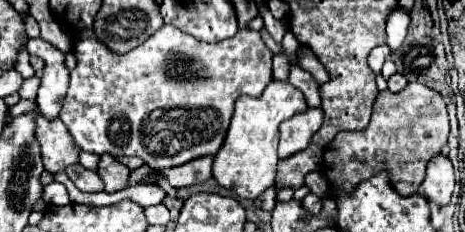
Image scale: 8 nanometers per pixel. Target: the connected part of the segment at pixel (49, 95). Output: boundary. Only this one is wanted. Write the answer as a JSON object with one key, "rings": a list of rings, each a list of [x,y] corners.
{"rings":[[[40,37],[28,41],[28,53],[42,57],[46,63],[38,97],[36,97],[38,111],[48,119],[56,119],[60,113],[60,101],[68,89],[70,71],[64,65],[66,55],[58,47],[54,47],[52,43]]]}

